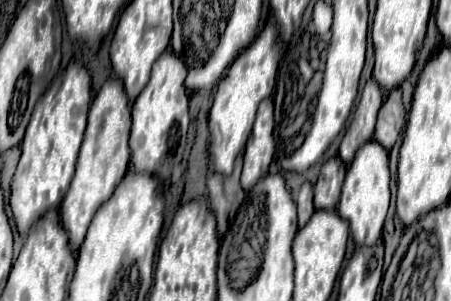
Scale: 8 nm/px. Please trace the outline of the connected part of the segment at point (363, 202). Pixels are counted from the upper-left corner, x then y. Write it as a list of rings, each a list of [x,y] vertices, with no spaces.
[[[371,139],[365,145],[361,145],[353,157],[353,161],[347,167],[345,181],[341,187],[341,199],[337,205],[337,213],[349,223],[349,231],[359,247],[373,245],[377,239],[381,239],[383,221],[389,209],[389,155],[385,147]]]

